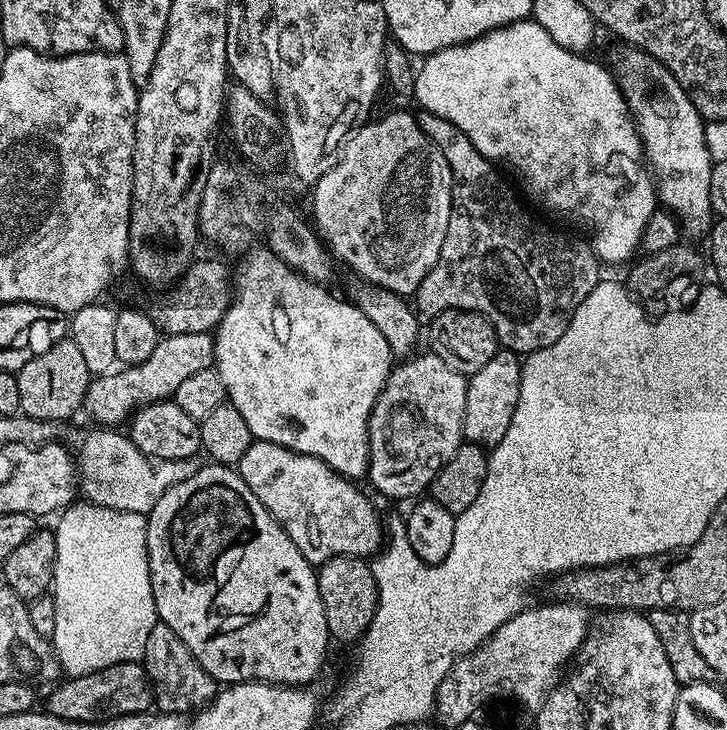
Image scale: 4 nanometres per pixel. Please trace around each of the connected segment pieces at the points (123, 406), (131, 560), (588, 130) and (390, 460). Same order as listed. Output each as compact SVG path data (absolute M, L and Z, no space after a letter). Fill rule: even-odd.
M199 332L198 334L174 334L173 336L165 335L163 338L160 338L157 342L157 346L154 349L154 354L152 354L148 361L136 366L136 367L125 367L123 370L113 370L107 374L100 374L95 377L89 383L86 394L84 395L84 402L82 405L83 411L86 413L89 412L94 419L97 420L97 425L100 426L120 426L120 423L125 420L125 422L131 421L134 414L139 413L141 410L148 407L150 404L158 404L164 401L167 401L169 398L175 397L176 391L178 390L178 385L182 383L186 378L190 378L190 374L198 374L198 370L206 370L207 368L213 367L214 364L214 340L209 333Z
M79 502L73 503L71 506L63 509L59 513L58 519L60 521L54 525L54 531L56 533L56 565L54 566L54 574L52 575L52 586L50 589L50 595L52 601L54 602L54 610L56 613L54 614L54 634L50 637L50 644L53 648L56 647L56 651L54 651L54 656L56 660L59 661L59 667L63 669L69 677L73 676L85 676L86 674L90 674L91 672L97 672L98 670L102 670L103 668L109 668L110 666L114 666L115 664L131 664L133 662L143 661L144 651L146 650L146 642L148 637L150 636L150 632L154 630L156 624L158 623L158 617L156 614L156 603L154 602L154 594L152 593L152 583L150 582L150 570L148 569L148 518L145 513L142 512L118 512L116 510L110 510L109 508L99 508L96 504L89 504L87 502Z
M535 19L516 20L513 24L505 24L503 28L493 28L487 32L485 36L480 36L477 40L470 40L466 44L456 44L453 48L443 48L440 52L433 52L427 57L428 60L424 65L419 65L416 72L416 95L414 97L417 105L428 112L438 114L442 118L446 118L450 122L454 122L454 126L458 126L458 130L462 130L462 134L466 134L466 138L470 138L470 142L478 151L480 151L487 160L493 162L501 162L505 160L508 164L520 168L520 172L524 175L524 184L528 187L528 192L541 204L544 208L549 208L552 212L557 212L560 216L565 216L568 220L577 220L580 224L592 228L592 232L596 235L594 249L596 255L606 265L620 264L632 250L641 245L644 238L644 228L648 224L648 220L652 217L654 205L657 203L657 195L648 196L648 188L652 184L644 184L644 177L640 176L640 180L624 180L624 160L620 160L620 172L616 172L616 164L612 164L612 152L616 152L616 156L624 156L624 152L628 152L628 148L624 148L624 124L620 124L620 136L616 136L616 124L608 124L608 128L604 128L604 112L608 112L608 116L612 116L612 112L620 112L620 116L629 117L628 104L623 100L616 108L616 104L608 104L608 100L592 100L592 104L588 104L588 92L584 92L584 72L588 72L588 68L592 68L595 59L591 59L589 64L584 64L588 58L587 55L579 52L571 52L569 48L558 46L558 42L554 42L554 38L550 38L550 34ZM580 108L584 108L584 112L592 112L592 120L588 120L588 116L580 116ZM624 204L628 204L628 220L624 220ZM632 208L640 208L640 220L632 220Z
M435 354L427 355L417 355L393 367L368 419L367 479L372 479L373 486L382 495L397 496L400 500L407 496L419 497L419 492L431 485L433 478L442 470L442 466L446 466L446 462L450 462L450 458L454 458L462 443L468 381L461 372L446 366L442 358Z

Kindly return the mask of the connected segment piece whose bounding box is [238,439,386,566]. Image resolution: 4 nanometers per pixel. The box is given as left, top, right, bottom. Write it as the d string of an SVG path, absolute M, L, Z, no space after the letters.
M253 439L251 446L242 454L238 465L240 477L250 486L250 490L266 506L277 524L284 527L284 532L298 546L300 553L309 564L319 566L332 556L359 556L372 558L381 551L386 532L382 520L376 517L376 508L355 488L349 477L341 476L324 460L316 456L305 456L302 452L293 452L269 440Z

